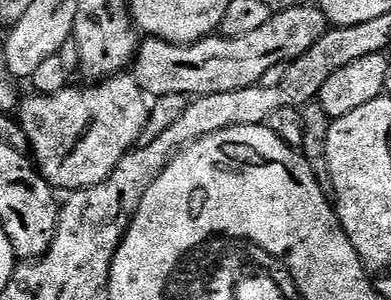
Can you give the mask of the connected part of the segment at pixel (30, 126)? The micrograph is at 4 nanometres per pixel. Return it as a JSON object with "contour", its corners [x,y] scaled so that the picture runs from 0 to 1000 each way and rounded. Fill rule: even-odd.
{"contour":[[[338,243],[207,287],[179,280],[161,307],[84,313],[49,353],[49,403],[74,470],[82,537],[148,637],[233,627],[274,600],[294,573],[294,547],[353,483],[381,397],[384,343]]]}

